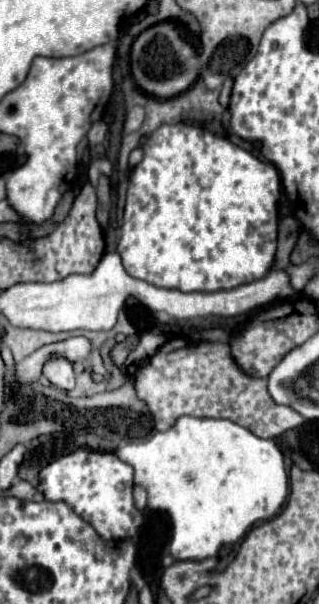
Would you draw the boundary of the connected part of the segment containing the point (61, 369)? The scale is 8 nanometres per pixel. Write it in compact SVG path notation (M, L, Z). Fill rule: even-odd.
M63 356L47 360L47 364L43 364L43 376L49 378L49 382L61 390L73 390L75 388L73 364L69 360L63 360Z

